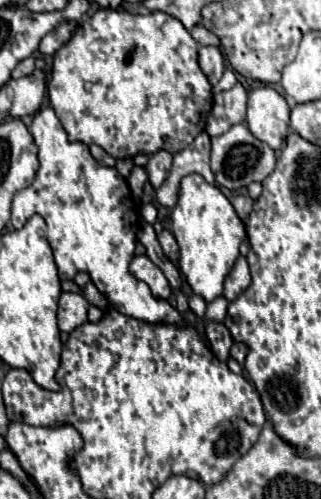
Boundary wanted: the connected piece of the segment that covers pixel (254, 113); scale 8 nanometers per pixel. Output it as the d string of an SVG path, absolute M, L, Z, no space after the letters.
M271 86L255 88L249 94L247 126L255 138L279 150L289 134L289 106Z

